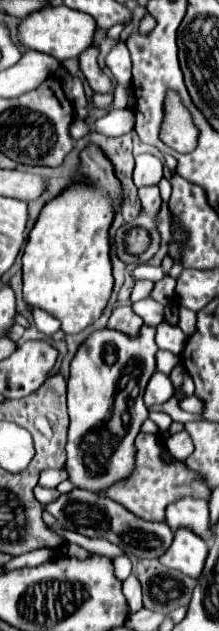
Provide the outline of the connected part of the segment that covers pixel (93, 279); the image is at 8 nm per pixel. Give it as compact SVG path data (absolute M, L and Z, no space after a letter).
M88 146L80 154L80 180L68 186L60 196L50 200L32 228L28 242L22 254L22 298L28 306L42 308L44 312L52 314L62 322L62 330L66 334L78 334L92 322L96 322L112 294L114 278L112 278L112 264L110 264L110 244L108 244L108 228L112 224L114 214L120 210L120 182L114 176L114 168L110 160L96 148Z

